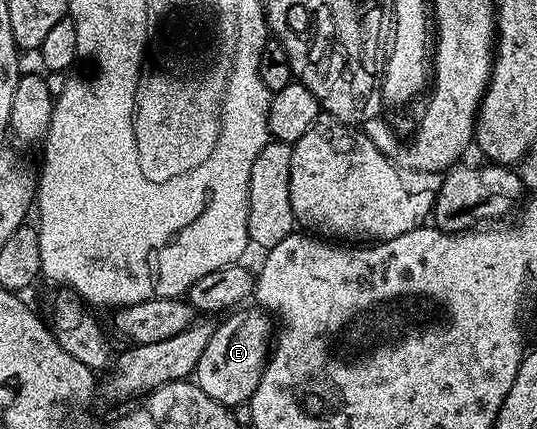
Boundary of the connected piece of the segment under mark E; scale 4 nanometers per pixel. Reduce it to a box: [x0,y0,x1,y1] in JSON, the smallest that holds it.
[195,311,275,410]

